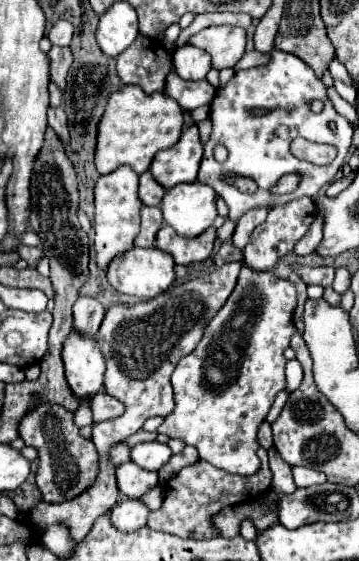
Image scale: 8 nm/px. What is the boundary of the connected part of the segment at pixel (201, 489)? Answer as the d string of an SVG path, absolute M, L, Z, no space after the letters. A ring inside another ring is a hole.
M263 447L257 449L257 455L261 459L261 469L251 477L231 475L223 469L213 467L207 461L197 461L185 469L181 469L165 487L165 501L157 511L149 513L147 525L151 529L161 529L165 533L173 533L177 537L189 537L189 539L213 539L219 537L219 529L213 523L213 517L235 503L251 501L267 493L271 487L273 473L267 463L267 451Z

